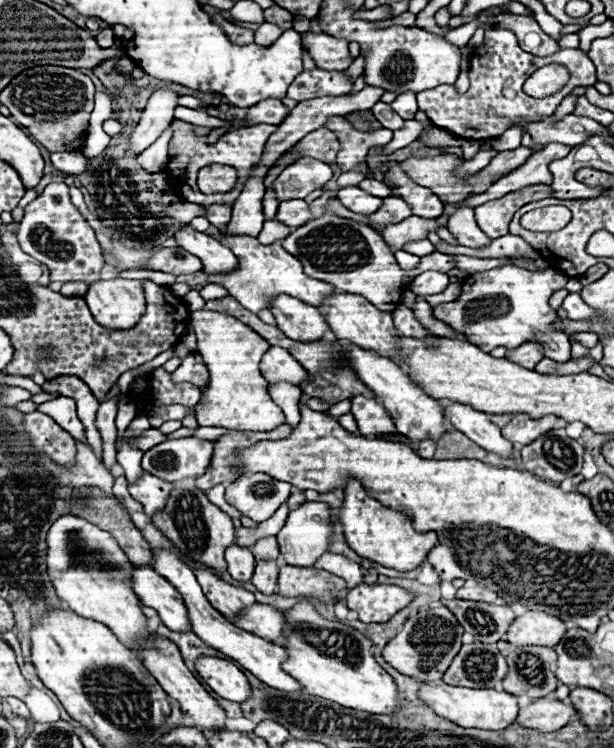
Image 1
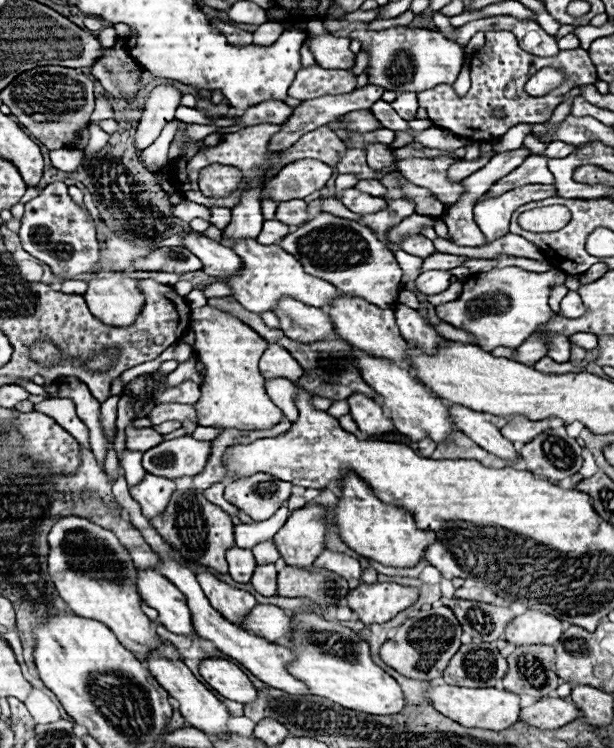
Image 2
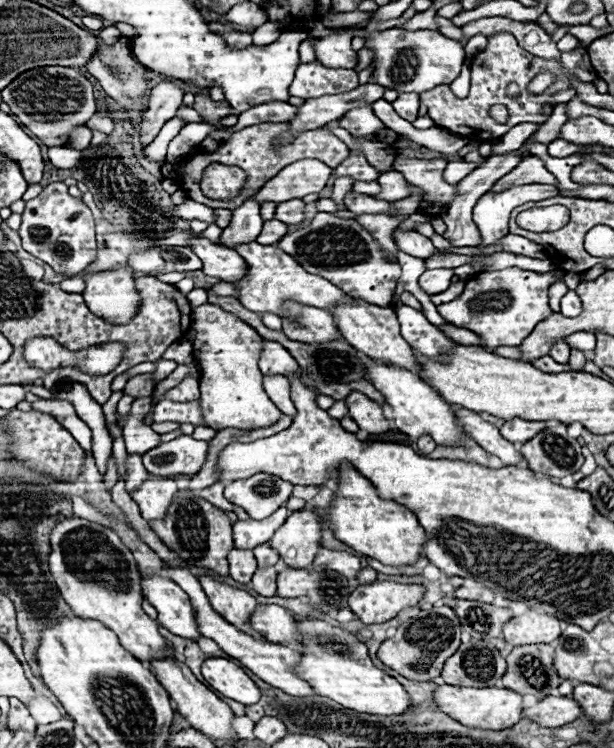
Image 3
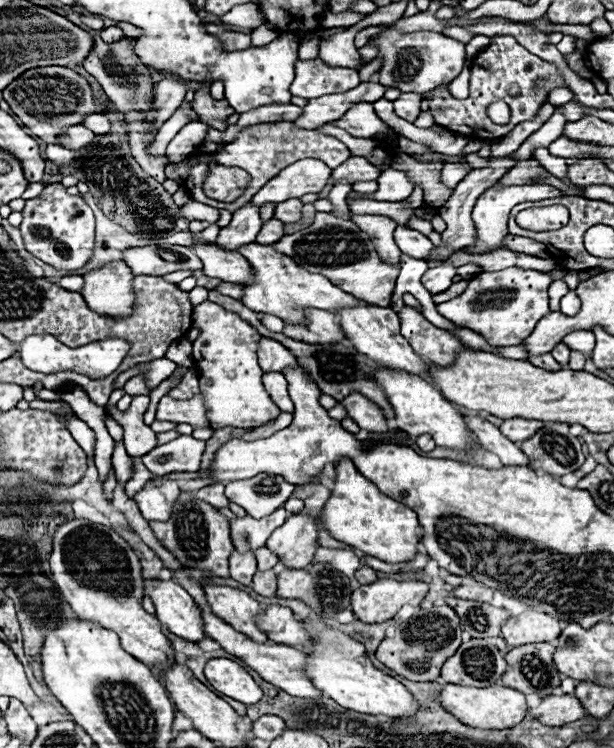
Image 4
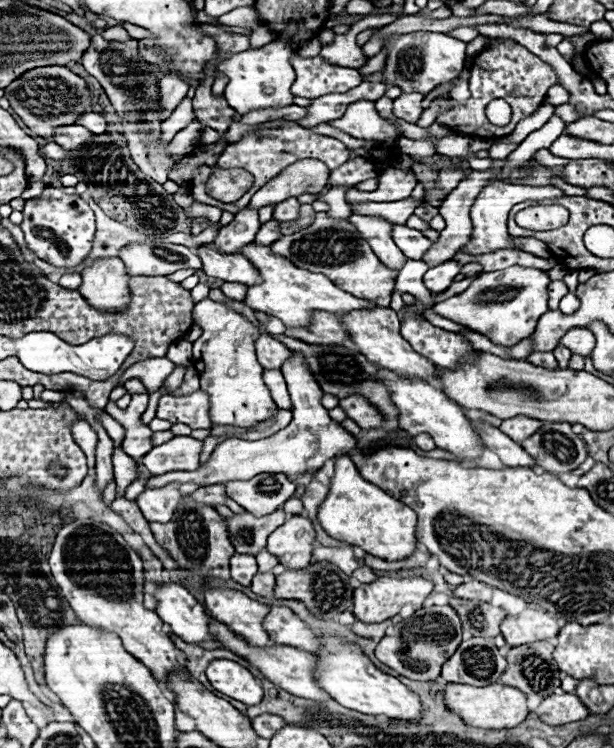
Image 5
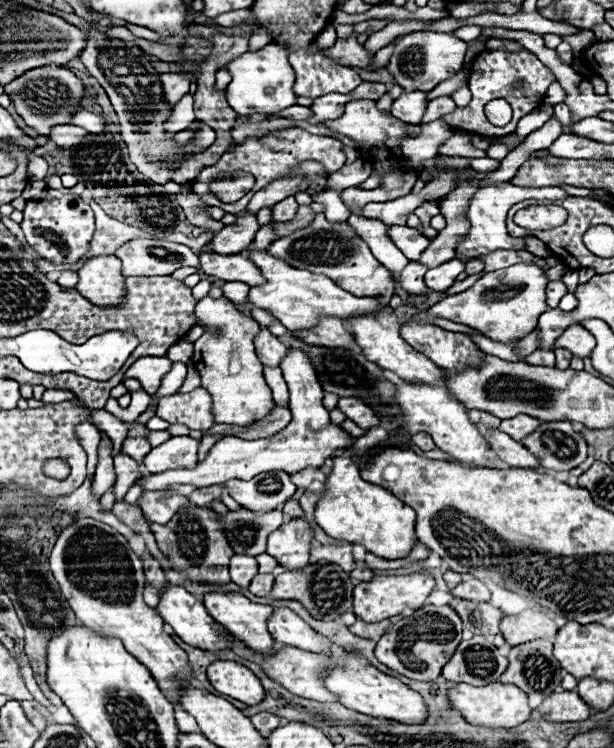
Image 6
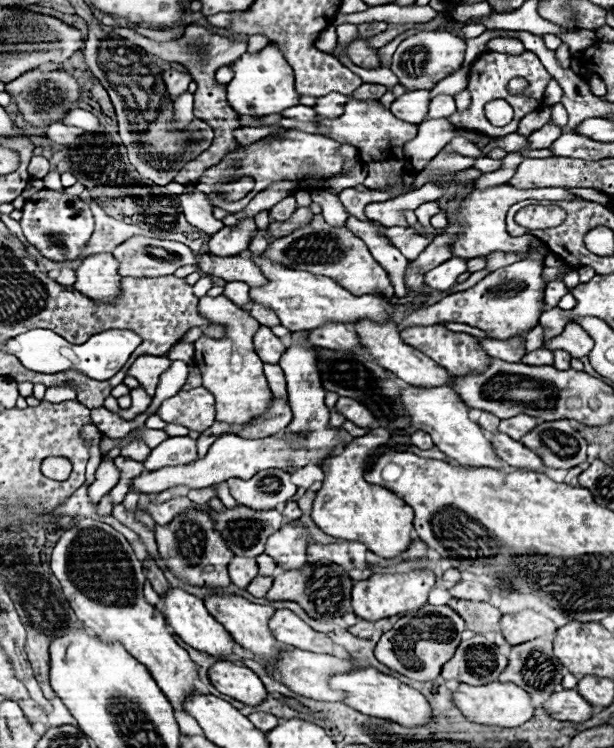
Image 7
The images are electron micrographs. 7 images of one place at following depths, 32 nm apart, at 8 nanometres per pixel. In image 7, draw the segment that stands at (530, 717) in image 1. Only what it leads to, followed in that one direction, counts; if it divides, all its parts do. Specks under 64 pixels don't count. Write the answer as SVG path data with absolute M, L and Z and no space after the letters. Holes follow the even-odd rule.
M578 690L554 692L542 706L552 718L568 722L586 722L594 714L594 706L588 704Z

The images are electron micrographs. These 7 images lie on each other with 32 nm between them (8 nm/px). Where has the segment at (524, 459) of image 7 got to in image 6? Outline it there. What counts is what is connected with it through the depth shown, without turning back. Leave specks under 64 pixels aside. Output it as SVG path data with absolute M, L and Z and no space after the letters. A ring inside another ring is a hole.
M490 430L488 442L490 448L498 454L498 458L504 460L508 466L522 466L530 470L542 468L538 458L532 452L528 452L520 442L514 442L508 434L502 434L500 430Z

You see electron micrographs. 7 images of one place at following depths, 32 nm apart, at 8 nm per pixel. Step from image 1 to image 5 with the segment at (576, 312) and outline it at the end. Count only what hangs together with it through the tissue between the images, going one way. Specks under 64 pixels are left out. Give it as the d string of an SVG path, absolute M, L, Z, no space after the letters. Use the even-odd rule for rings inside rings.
M568 292L568 294L560 300L560 310L566 312L566 314L572 314L574 310L578 310L578 306L580 306L580 302L578 302L578 298L574 296L574 292Z

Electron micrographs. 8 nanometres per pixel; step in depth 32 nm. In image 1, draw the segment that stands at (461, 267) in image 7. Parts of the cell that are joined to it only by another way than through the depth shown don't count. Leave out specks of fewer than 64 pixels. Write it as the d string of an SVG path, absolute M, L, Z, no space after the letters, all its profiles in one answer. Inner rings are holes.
M422 272L414 278L410 290L418 296L430 296L430 294L438 294L442 290L446 290L446 286L450 284L448 274L446 272Z

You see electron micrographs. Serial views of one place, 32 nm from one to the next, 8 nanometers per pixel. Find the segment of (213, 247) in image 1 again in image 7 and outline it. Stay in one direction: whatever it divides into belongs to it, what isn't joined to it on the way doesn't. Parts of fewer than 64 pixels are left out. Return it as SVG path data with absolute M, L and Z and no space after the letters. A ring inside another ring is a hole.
M202 254L198 268L202 268L204 274L224 278L226 282L232 282L232 280L246 282L250 288L260 288L268 282L268 278L262 274L260 266L254 264L250 258L242 258L242 256L214 258L210 254Z

